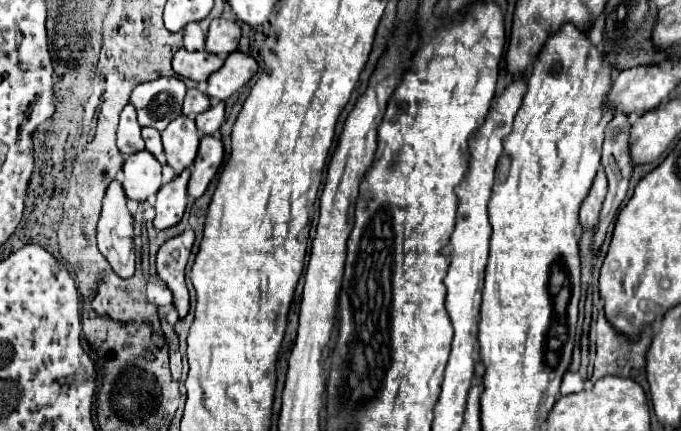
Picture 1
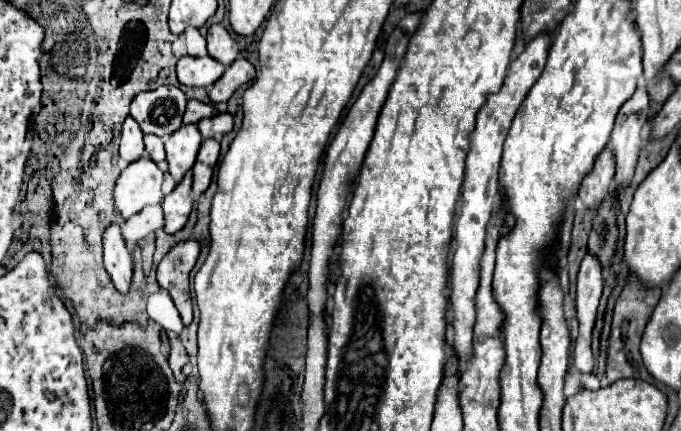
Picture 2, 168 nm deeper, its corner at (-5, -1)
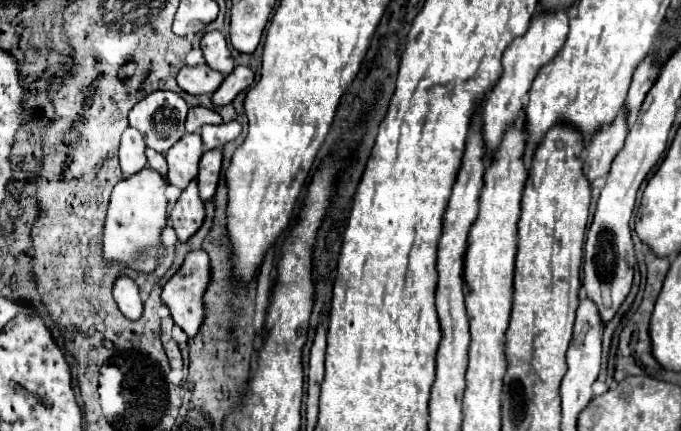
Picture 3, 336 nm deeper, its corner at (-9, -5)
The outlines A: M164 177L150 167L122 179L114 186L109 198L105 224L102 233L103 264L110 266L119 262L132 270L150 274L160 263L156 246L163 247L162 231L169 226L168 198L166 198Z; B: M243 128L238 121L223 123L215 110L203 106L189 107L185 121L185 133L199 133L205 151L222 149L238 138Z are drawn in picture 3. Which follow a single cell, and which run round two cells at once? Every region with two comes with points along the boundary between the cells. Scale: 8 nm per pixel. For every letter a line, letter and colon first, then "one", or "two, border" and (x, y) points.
A: one
B: two, border (222, 123), (205, 124), (199, 132)

